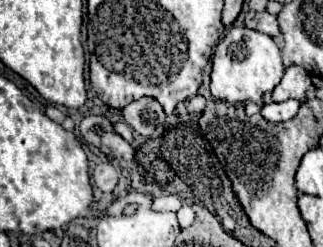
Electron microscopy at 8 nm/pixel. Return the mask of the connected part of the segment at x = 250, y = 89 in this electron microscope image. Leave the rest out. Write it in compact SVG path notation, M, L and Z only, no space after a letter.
M232 27L226 33L226 37L218 43L216 53L212 57L210 91L214 99L230 103L244 103L244 101L262 103L264 95L272 93L274 87L280 83L282 73L284 65L274 37L248 27Z

